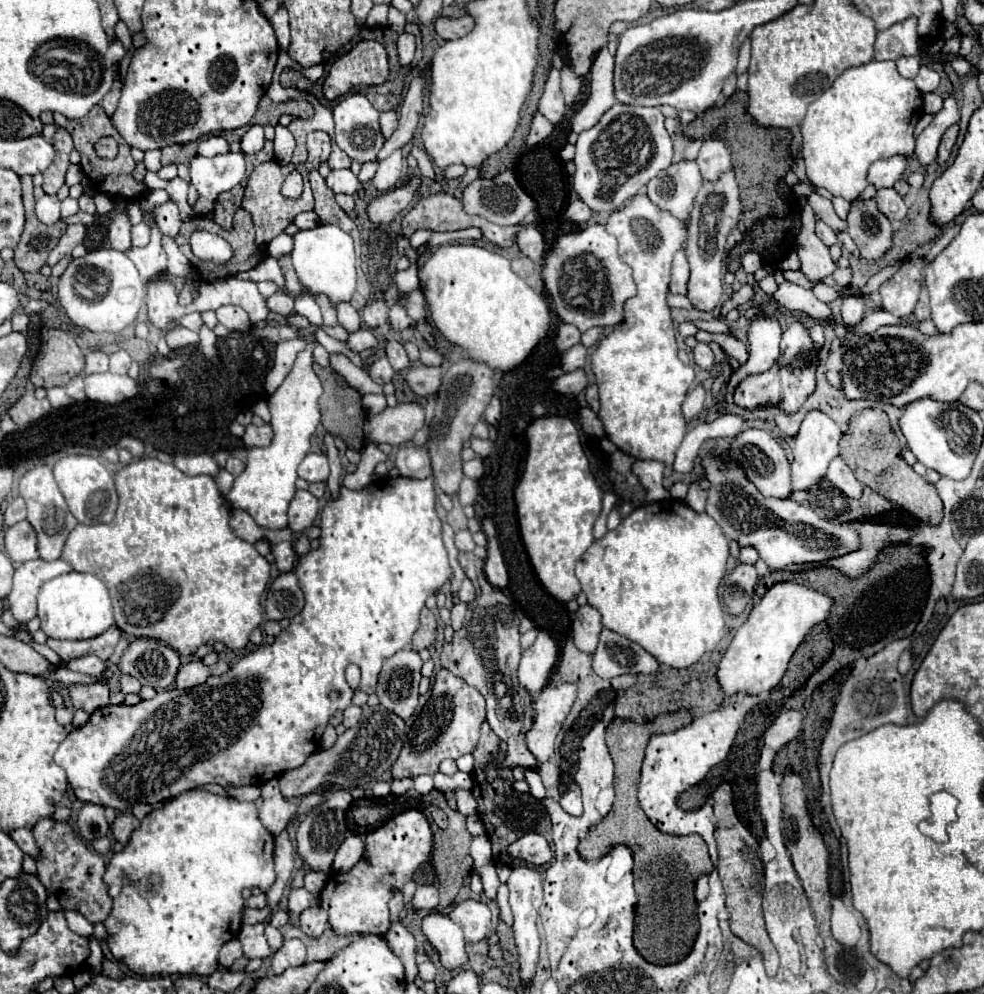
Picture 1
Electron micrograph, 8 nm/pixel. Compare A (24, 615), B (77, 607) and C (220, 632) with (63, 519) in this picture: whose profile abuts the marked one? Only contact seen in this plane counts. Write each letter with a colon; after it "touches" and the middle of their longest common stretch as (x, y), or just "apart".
A: touches (49, 560)
B: apart
C: touches (66, 539)

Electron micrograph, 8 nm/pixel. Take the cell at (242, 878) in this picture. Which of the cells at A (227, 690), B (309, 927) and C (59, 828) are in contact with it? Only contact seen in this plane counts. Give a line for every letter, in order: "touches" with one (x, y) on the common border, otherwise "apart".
A: touches (181, 793)
B: apart
C: touches (108, 893)

